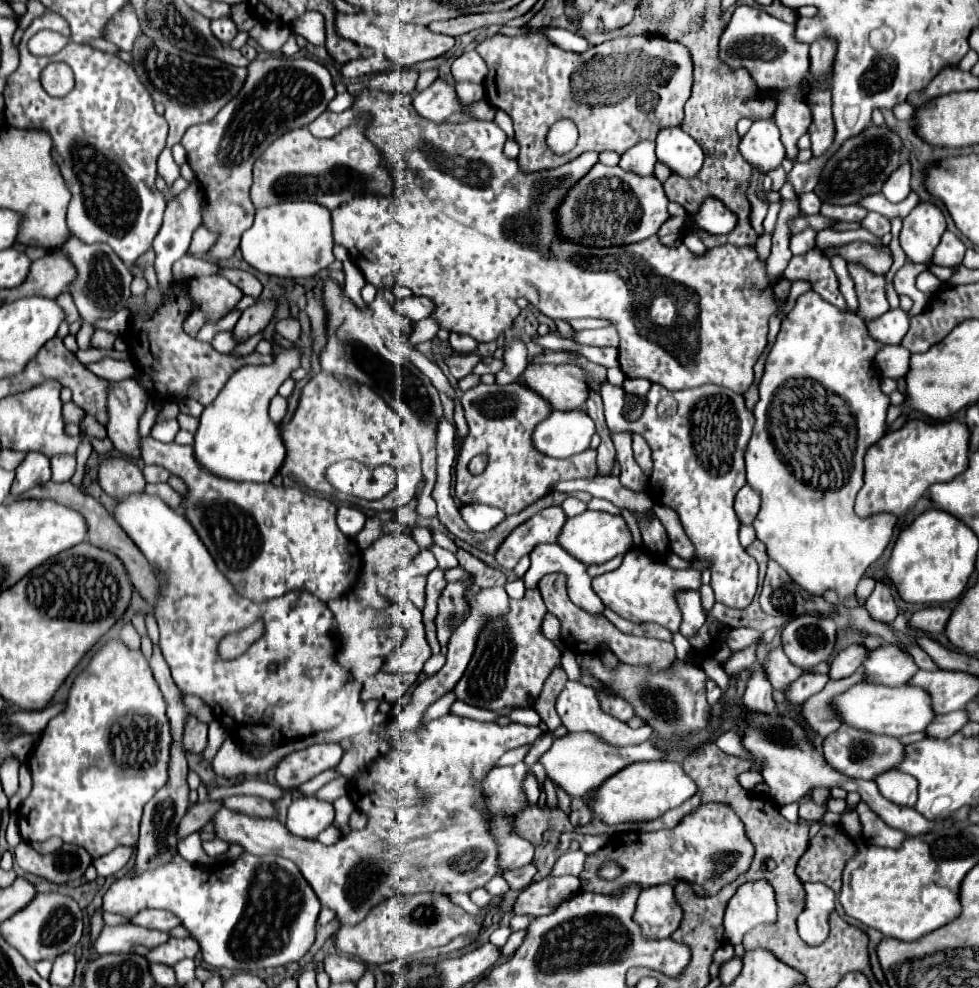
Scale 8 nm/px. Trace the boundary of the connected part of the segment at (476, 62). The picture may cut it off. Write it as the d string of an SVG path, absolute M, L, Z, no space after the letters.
M475 50L471 52L463 52L451 66L453 78L455 80L471 80L475 84L481 84L483 78L487 76L487 66L483 62L483 58L479 58L479 54Z

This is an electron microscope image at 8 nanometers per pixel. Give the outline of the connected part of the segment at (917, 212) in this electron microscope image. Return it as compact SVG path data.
M919 202L907 218L899 234L899 244L911 262L931 264L931 254L947 230L943 212L933 202Z

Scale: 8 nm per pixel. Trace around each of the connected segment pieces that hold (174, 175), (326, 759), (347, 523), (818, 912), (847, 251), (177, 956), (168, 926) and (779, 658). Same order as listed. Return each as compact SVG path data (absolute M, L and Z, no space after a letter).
M165 148L165 150L159 154L157 172L167 180L167 186L171 186L171 184L179 178L179 166L175 164L175 160L173 160L169 148Z
M313 744L283 758L275 770L275 782L279 786L297 788L317 774L335 768L341 762L341 756L343 748L339 744Z
M339 506L339 510L337 510L337 526L345 536L353 538L355 534L359 534L363 530L365 514L361 510L353 508L353 506Z
M805 882L803 888L805 888L805 910L797 918L797 928L803 940L807 928L807 940L817 944L828 937L829 914L835 908L835 892L819 882L817 884Z
M851 242L843 248L825 250L825 254L841 254L847 262L859 262L875 274L887 274L893 264L893 254L889 246L873 246L869 242Z
M171 938L169 942L165 942L165 946L153 948L145 958L149 962L161 962L167 966L175 966L179 960L183 958L195 958L195 954L199 952L199 944L191 938Z
M143 910L131 922L145 926L145 928L151 928L151 930L163 930L163 932L169 932L181 924L179 918L175 918L175 914L163 912L163 910Z
M781 648L769 650L767 658L765 658L765 662L761 666L763 666L763 672L765 672L767 680L771 682L771 686L775 690L781 690L781 692L783 692L783 686L787 682L793 682L795 678L801 676L801 670L797 666L793 666L791 660L785 658Z

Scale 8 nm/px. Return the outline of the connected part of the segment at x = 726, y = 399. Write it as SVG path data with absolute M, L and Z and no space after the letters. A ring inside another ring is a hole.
M601 382L599 394L609 432L633 431L647 440L653 452L653 472L647 492L655 502L679 514L685 534L695 546L695 554L713 560L711 588L715 590L717 602L731 608L747 608L757 592L757 564L753 566L753 558L737 540L741 524L733 510L733 498L745 486L743 452L753 430L753 414L747 410L745 398L721 386L671 392L653 384L643 418L629 422L622 416L623 387ZM665 398L675 400L673 410L659 410Z

